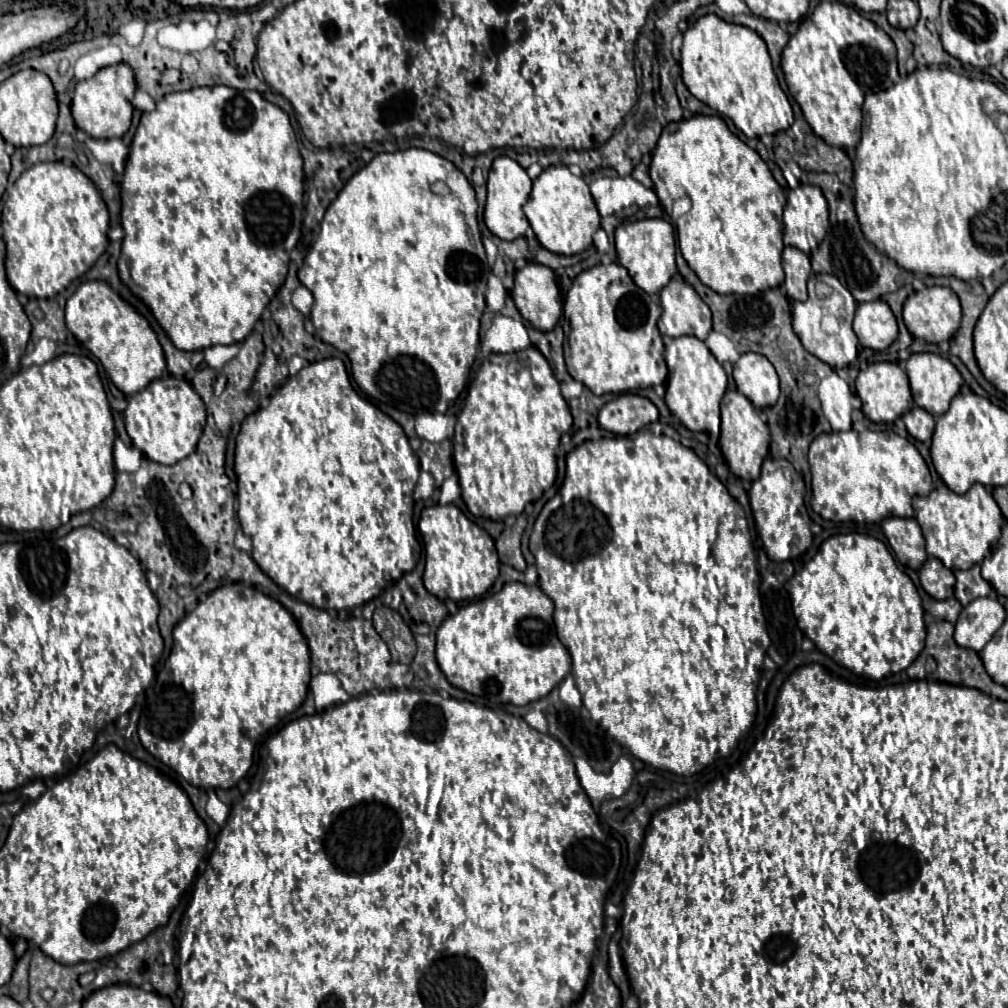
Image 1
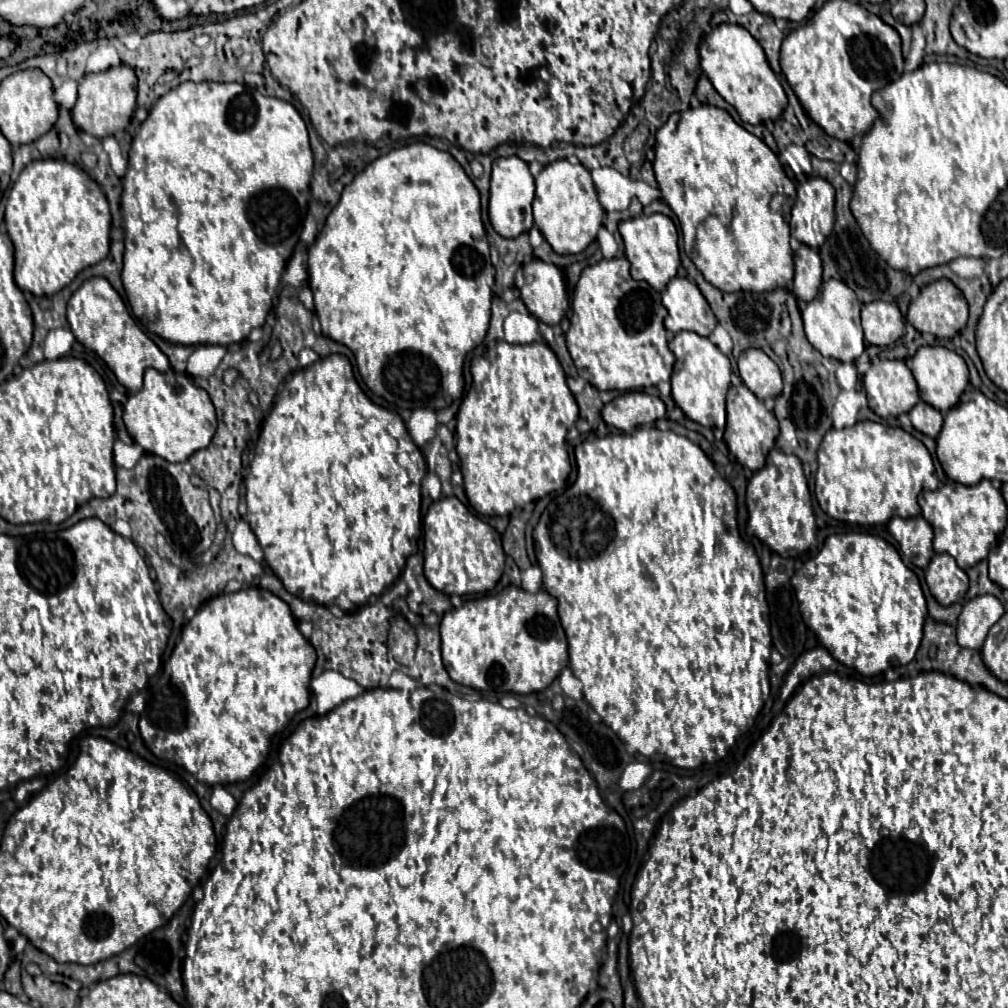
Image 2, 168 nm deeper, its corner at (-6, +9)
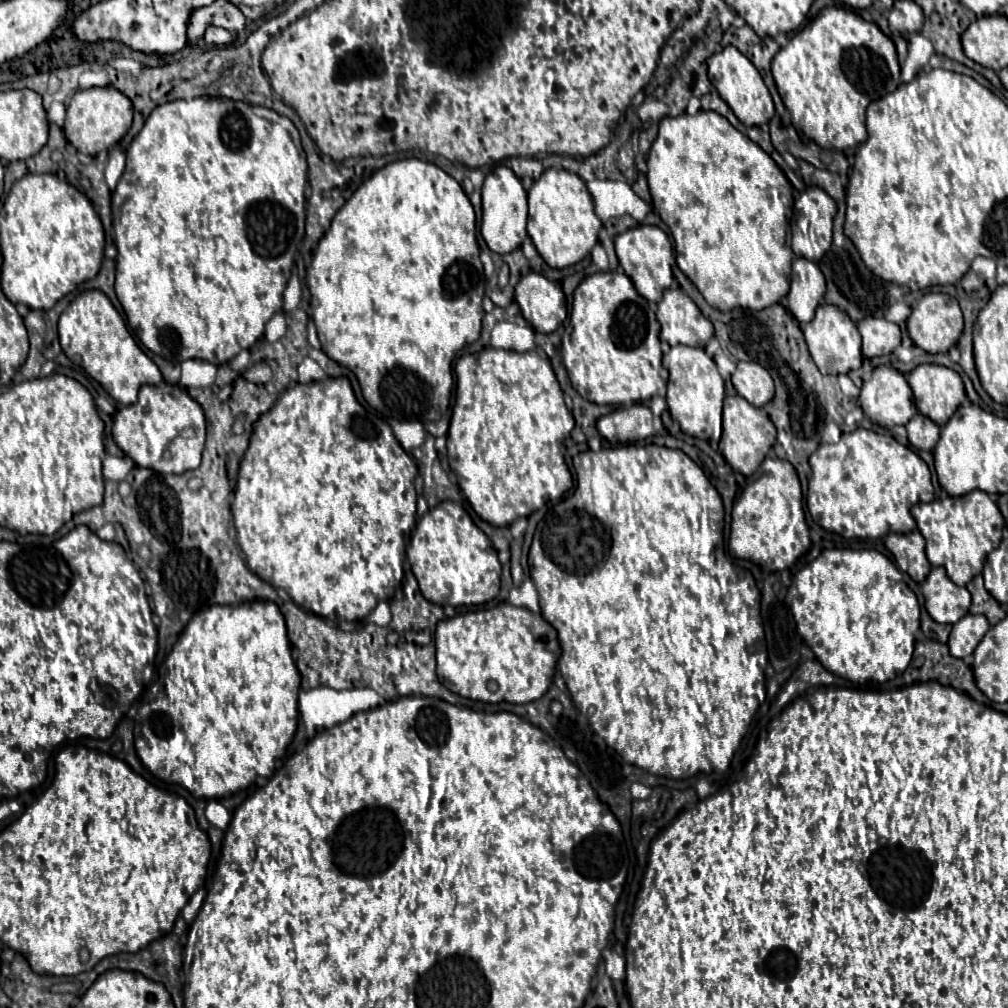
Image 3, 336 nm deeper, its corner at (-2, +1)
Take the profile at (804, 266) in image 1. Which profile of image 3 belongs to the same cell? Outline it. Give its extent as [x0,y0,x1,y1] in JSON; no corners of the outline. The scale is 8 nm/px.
[787,259,825,323]

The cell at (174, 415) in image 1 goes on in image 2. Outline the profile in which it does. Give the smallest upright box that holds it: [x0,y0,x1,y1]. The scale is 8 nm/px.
[123,369,217,463]

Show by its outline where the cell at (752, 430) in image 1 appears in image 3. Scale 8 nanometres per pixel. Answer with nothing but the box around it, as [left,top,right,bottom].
[719,395,775,477]

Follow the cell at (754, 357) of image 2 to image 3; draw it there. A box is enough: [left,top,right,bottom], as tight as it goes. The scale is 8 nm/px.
[731,361,775,407]

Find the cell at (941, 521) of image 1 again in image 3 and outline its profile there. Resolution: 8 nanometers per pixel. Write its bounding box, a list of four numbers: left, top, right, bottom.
[911,489,1003,585]

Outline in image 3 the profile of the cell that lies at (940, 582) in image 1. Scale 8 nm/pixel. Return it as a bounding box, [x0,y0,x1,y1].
[921,567,971,623]

